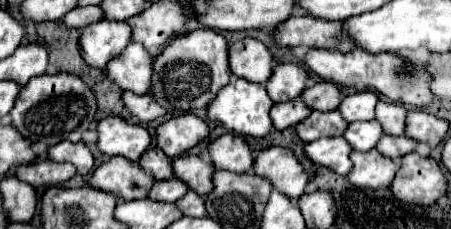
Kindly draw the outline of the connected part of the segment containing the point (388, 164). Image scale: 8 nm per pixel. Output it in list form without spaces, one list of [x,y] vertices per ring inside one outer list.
[[[371,149],[367,153],[353,151],[351,161],[353,169],[347,175],[347,181],[355,187],[367,187],[367,189],[389,187],[399,171],[399,163],[385,157],[377,149]]]

